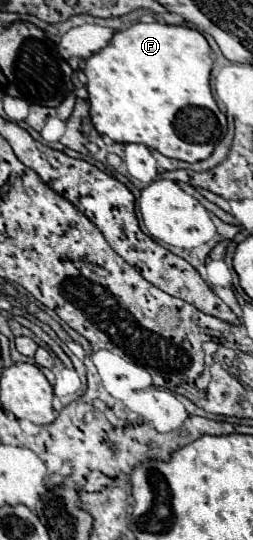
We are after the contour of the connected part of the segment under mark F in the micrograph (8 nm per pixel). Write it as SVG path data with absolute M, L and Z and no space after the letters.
M133 23L125 31L117 31L111 43L87 59L83 73L87 75L87 91L91 105L91 121L101 135L117 143L143 143L157 149L165 157L197 163L207 159L221 137L227 133L225 113L219 111L211 95L211 49L205 37L191 27L163 23Z

